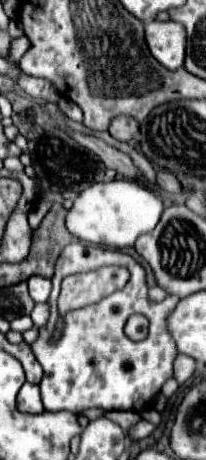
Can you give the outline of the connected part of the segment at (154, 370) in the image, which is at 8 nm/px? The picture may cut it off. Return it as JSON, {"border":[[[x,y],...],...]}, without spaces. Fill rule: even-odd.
{"border":[[[72,242],[60,254],[50,294],[50,320],[40,328],[40,338],[32,344],[38,362],[44,368],[44,378],[40,382],[44,408],[50,412],[70,410],[84,412],[88,408],[104,410],[144,410],[152,406],[154,396],[160,392],[162,384],[172,376],[172,364],[178,354],[176,344],[168,332],[168,316],[176,308],[178,298],[168,296],[164,302],[150,302],[144,278],[144,268],[128,254],[120,250],[110,250],[104,246],[86,246],[82,242]],[[102,266],[124,266],[130,272],[128,284],[100,300],[98,304],[86,306],[82,310],[72,310],[64,316],[62,336],[52,340],[54,326],[60,318],[56,300],[60,294],[60,284],[68,274],[90,272]],[[132,314],[144,314],[150,322],[148,336],[140,342],[130,340],[124,334],[124,324]]]}

